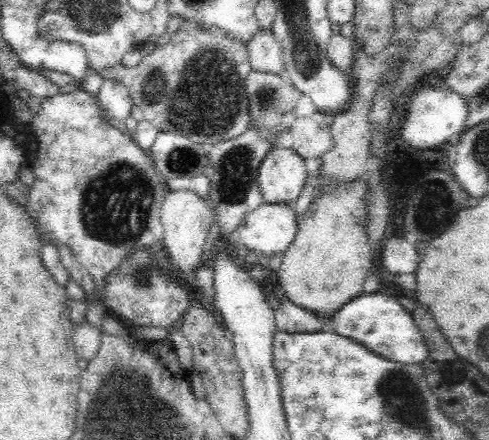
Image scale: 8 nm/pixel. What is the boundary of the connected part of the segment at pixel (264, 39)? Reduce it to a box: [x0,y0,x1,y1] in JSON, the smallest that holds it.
[247,30,287,78]

